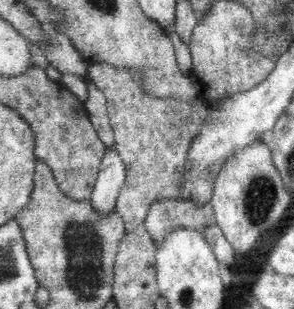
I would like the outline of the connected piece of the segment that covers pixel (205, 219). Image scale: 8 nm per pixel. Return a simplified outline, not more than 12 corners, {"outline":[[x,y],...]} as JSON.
{"outline":[[165,199],[151,204],[145,224],[156,246],[174,227],[205,236],[211,203]]}

